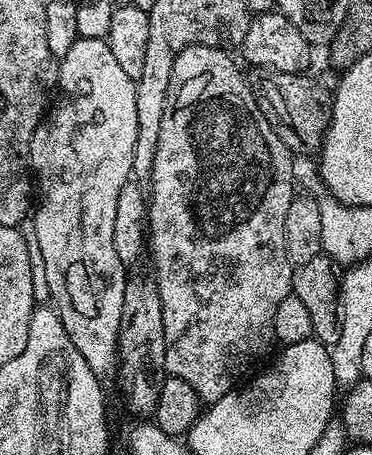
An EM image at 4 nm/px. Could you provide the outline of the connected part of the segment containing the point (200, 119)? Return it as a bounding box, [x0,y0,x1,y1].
[148,47,296,405]

